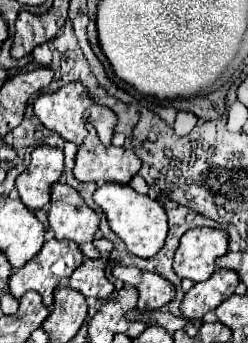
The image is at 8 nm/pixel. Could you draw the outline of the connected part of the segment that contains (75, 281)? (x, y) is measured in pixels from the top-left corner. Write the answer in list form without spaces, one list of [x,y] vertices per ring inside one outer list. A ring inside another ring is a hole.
[[[96,239],[94,247],[100,251],[100,257],[98,259],[86,259],[68,277],[68,285],[72,289],[80,291],[84,297],[106,299],[114,291],[114,285],[104,275],[104,267],[108,263],[108,255],[112,251],[112,243],[108,239]]]

